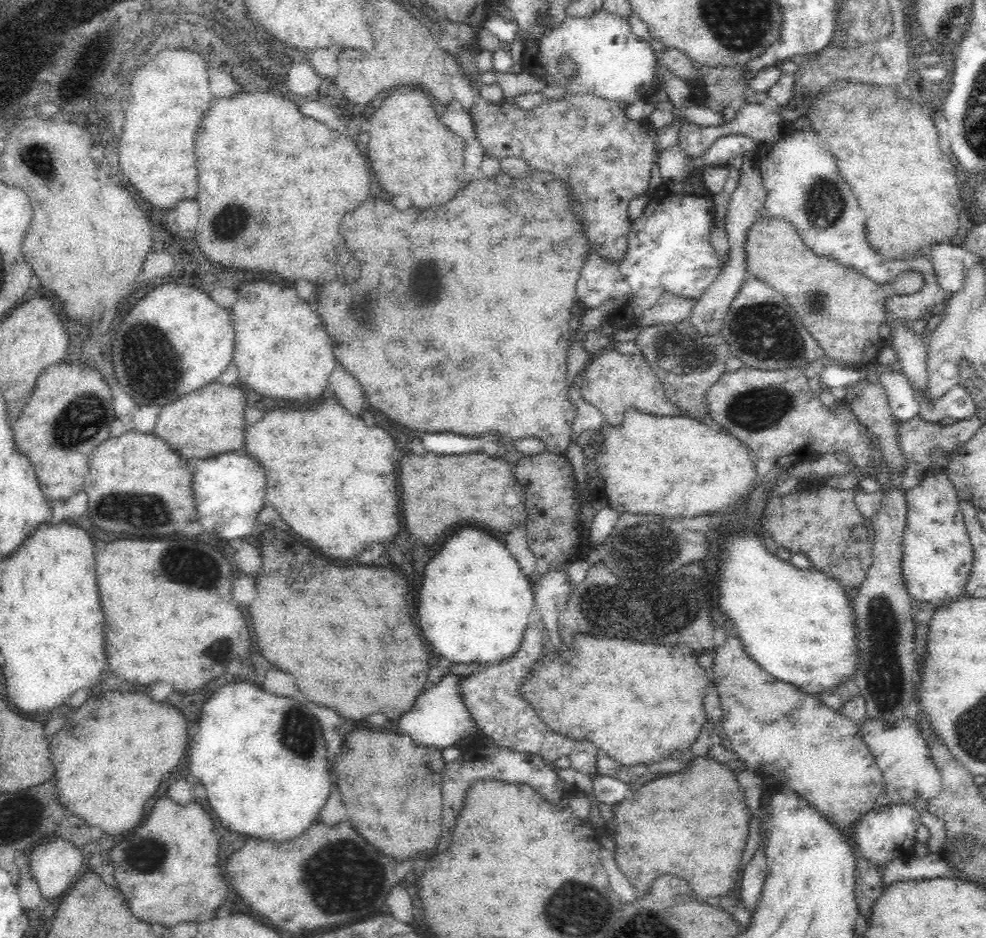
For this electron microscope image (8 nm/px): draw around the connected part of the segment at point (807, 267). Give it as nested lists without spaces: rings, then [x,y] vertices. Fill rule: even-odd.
[[[758,218],[748,231],[745,249],[748,274],[781,292],[793,306],[793,311],[801,319],[807,332],[817,341],[822,349],[823,359],[843,365],[863,367],[872,364],[885,345],[879,335],[881,325],[886,322],[885,300],[896,294],[916,293],[923,286],[922,275],[917,270],[901,272],[893,281],[885,285],[873,283],[869,278],[842,263],[818,256],[807,247],[797,228],[784,219]]]

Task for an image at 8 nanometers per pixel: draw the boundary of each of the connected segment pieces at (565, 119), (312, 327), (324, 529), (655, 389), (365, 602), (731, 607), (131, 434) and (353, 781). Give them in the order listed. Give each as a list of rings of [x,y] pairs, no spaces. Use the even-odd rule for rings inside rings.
[[[566,95],[558,101],[544,98],[538,106],[522,110],[506,100],[492,103],[479,96],[469,109],[474,137],[483,148],[483,157],[494,157],[499,162],[506,157],[518,157],[526,161],[531,170],[550,172],[556,180],[568,184],[572,200],[576,202],[576,212],[582,220],[584,237],[590,246],[607,260],[622,261],[631,224],[628,206],[632,198],[648,192],[656,152],[651,123],[626,118],[622,109],[627,105],[594,95]]]
[[[266,280],[244,282],[236,296],[238,300],[232,308],[236,346],[233,358],[240,372],[240,382],[266,398],[298,402],[316,400],[327,389],[328,377],[338,363],[333,354],[330,335],[326,334],[319,313],[316,314],[310,304],[300,302],[292,286],[278,286]]]
[[[334,398],[322,404],[294,410],[276,408],[266,412],[260,422],[244,427],[246,452],[266,468],[268,494],[266,504],[274,506],[284,522],[304,540],[310,540],[322,554],[330,558],[352,560],[364,546],[388,544],[400,528],[396,466],[392,458],[394,440],[378,426],[366,426],[360,418],[350,416]]]
[[[616,350],[602,351],[593,357],[583,372],[584,376],[579,379],[580,398],[596,407],[604,424],[610,427],[619,427],[623,423],[624,415],[632,409],[654,416],[683,415],[668,400],[663,382],[653,373],[640,352],[626,355]]]
[[[280,530],[264,532],[262,556],[264,564],[256,574],[258,596],[248,606],[262,656],[280,670],[290,672],[310,702],[336,708],[348,720],[360,720],[374,712],[396,720],[410,710],[416,696],[426,688],[430,664],[428,650],[410,614],[406,576],[390,568],[332,566],[304,546],[298,536]]]
[[[736,532],[720,538],[718,544],[721,541],[718,566],[720,610],[735,626],[747,655],[775,679],[818,698],[822,698],[824,691],[835,691],[836,687],[854,680],[859,667],[856,614],[841,583],[826,573],[810,568],[801,570],[790,561],[770,555],[758,533]]]
[[[126,431],[118,438],[110,438],[90,456],[90,468],[85,476],[83,491],[87,496],[87,510],[93,526],[106,532],[128,532],[136,538],[156,538],[162,534],[172,534],[184,530],[188,520],[196,520],[197,512],[192,500],[192,474],[186,468],[186,460],[178,456],[164,440],[153,432],[138,434],[138,431]]]
[[[360,728],[344,738],[344,746],[334,762],[334,772],[338,776],[338,788],[342,792],[342,802],[348,808],[348,820],[354,824],[358,834],[366,838],[382,854],[406,860],[416,852],[436,848],[442,834],[442,782],[445,767],[441,748],[416,746],[410,736],[400,736],[396,732],[374,732],[370,728]]]

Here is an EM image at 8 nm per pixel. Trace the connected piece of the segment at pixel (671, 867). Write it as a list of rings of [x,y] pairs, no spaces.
[[[698,757],[689,764],[690,770],[650,780],[642,788],[630,790],[626,799],[610,807],[612,816],[608,828],[612,830],[614,840],[615,871],[624,874],[634,886],[637,897],[648,894],[656,878],[662,874],[676,874],[684,878],[693,895],[702,903],[713,902],[736,888],[750,818],[750,811],[744,804],[744,792],[725,763]]]

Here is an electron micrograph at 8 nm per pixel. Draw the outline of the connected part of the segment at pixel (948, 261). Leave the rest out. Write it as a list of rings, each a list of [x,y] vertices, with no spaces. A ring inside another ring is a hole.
[[[956,241],[950,243],[935,244],[929,251],[929,257],[933,264],[935,275],[939,281],[940,288],[946,293],[954,294],[965,283],[964,257],[967,250]]]

